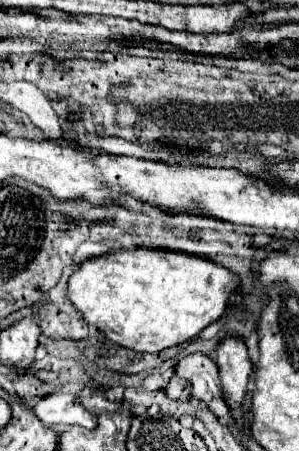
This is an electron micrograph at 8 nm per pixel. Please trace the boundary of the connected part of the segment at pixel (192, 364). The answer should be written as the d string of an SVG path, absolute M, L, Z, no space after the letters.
M195 352L187 358L181 358L175 366L175 374L191 382L191 396L203 400L215 416L221 418L229 414L229 404L225 404L217 374L217 364L207 354Z

